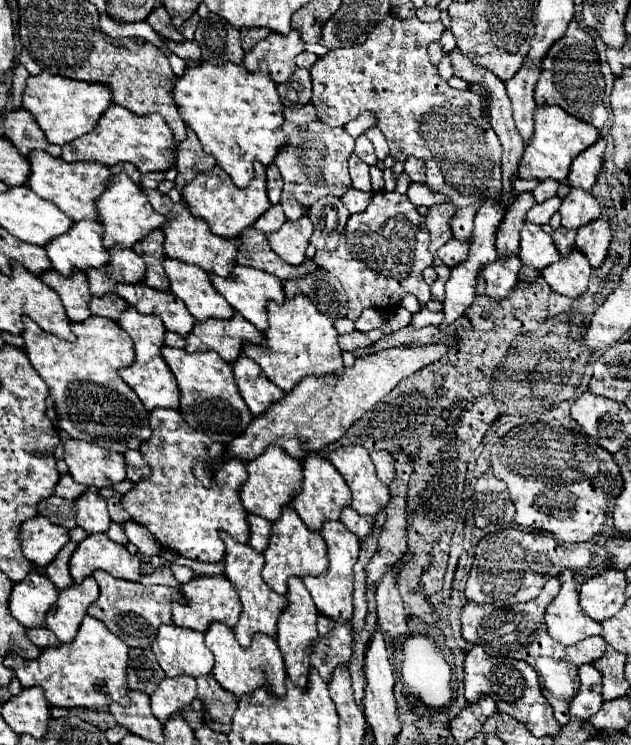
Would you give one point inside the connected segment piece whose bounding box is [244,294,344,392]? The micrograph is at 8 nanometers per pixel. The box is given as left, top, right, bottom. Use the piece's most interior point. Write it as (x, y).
(302, 342)

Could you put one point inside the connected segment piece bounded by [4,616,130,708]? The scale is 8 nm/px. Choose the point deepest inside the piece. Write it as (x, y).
(91, 671)

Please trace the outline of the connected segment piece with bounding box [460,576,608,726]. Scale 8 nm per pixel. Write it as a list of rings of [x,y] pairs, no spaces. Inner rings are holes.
[[[552,576],[536,600],[514,604],[514,606],[478,606],[476,602],[468,602],[462,608],[460,620],[462,620],[462,636],[466,642],[480,644],[490,656],[524,660],[538,672],[542,694],[550,702],[558,724],[564,726],[570,720],[570,712],[568,712],[570,702],[578,692],[578,668],[582,664],[592,664],[594,660],[598,660],[606,652],[608,644],[604,638],[594,636],[574,646],[566,646],[556,642],[548,634],[544,614],[550,602],[558,596],[560,586],[562,586],[560,578]]]

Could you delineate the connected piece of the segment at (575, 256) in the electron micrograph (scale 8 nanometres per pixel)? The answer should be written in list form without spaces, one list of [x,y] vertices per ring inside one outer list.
[[[572,250],[568,256],[546,266],[546,270],[542,270],[542,278],[556,294],[578,298],[588,290],[590,272],[592,268],[586,262],[586,256],[578,250]]]

